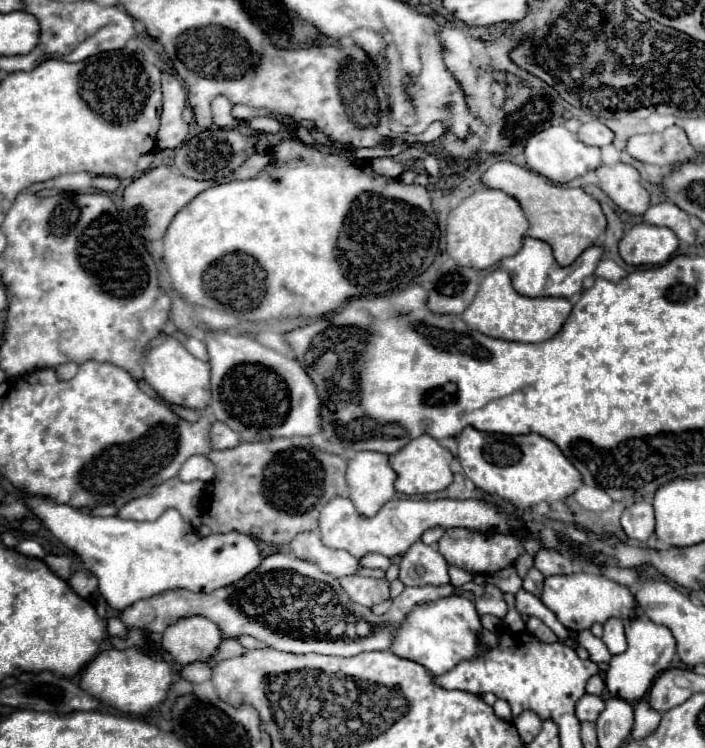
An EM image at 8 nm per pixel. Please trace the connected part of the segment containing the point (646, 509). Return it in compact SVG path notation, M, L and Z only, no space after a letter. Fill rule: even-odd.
M648 501L632 503L622 513L622 529L634 541L648 541L654 533L654 509Z

